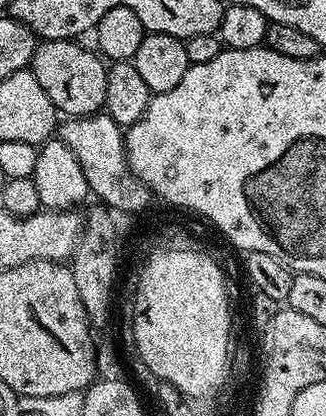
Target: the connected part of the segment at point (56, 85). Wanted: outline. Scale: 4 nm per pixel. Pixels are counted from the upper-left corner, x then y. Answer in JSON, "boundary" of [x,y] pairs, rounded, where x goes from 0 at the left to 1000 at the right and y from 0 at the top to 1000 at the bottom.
{"boundary":[[[209,91],[120,99],[104,115],[104,142],[86,161],[110,192],[123,192],[123,212],[135,212],[181,276],[202,284],[264,284],[273,274],[304,272],[319,257],[328,151],[279,113],[276,123],[245,103]]]}

